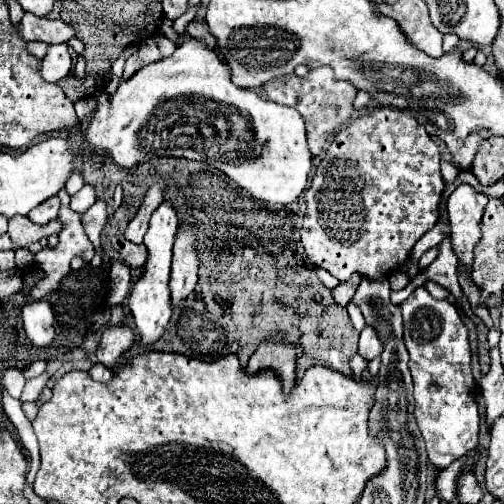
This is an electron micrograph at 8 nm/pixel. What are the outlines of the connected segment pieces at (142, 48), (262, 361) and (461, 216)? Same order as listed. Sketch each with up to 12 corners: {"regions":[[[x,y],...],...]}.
{"regions":[[[147,39],[127,59],[123,79],[131,79],[141,67],[159,61],[161,53]],[[271,339],[251,355],[247,373],[273,371],[295,385],[295,347]],[[461,183],[447,199],[451,241],[471,269],[487,195]]]}

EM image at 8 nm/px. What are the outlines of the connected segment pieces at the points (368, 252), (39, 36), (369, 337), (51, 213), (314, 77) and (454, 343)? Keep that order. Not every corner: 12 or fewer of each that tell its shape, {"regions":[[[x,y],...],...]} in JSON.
{"regions":[[[377,107],[335,135],[301,241],[393,273],[439,219],[439,147]],[[25,13],[15,25],[25,41],[65,43],[75,37],[61,19]],[[371,327],[361,331],[359,355],[379,357],[383,351],[377,333]],[[59,197],[37,205],[29,219],[47,225],[57,217]],[[327,67],[265,83],[297,109],[313,155],[349,125],[357,89]],[[417,287],[399,307],[429,461],[479,433],[467,327]]]}

